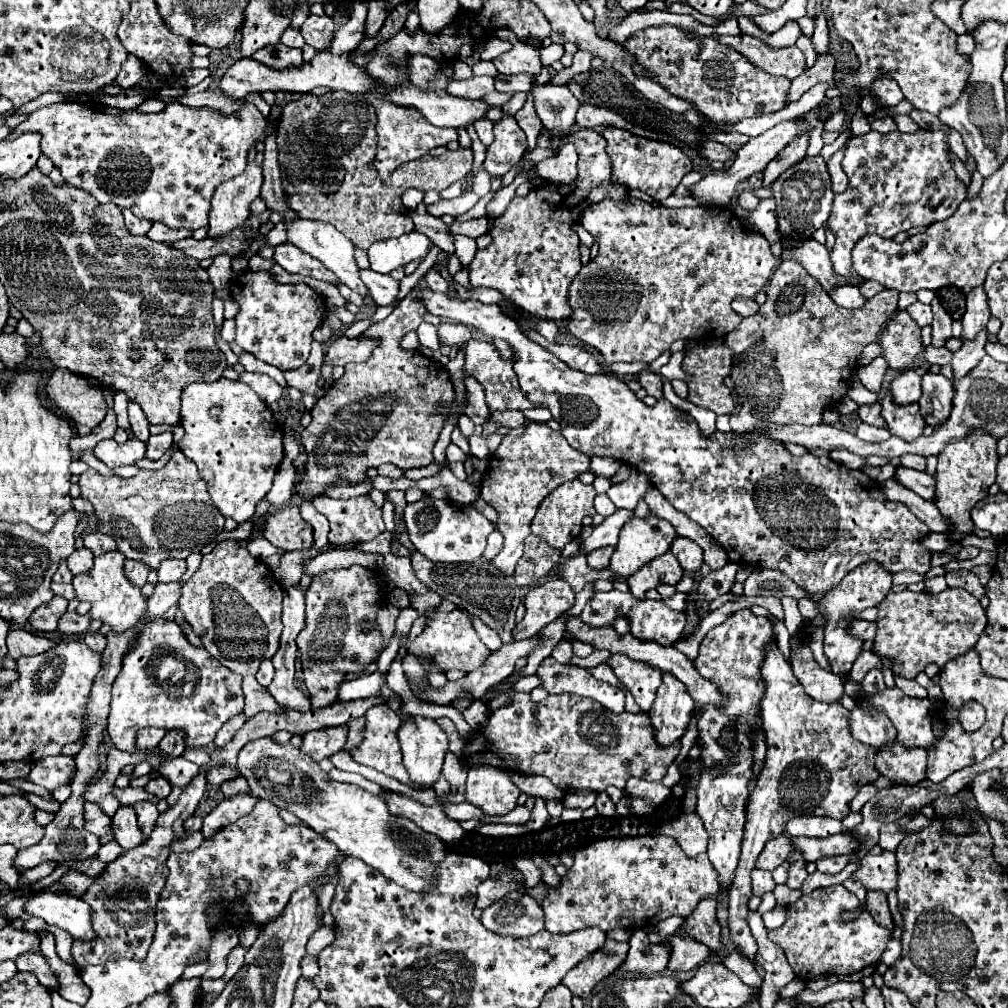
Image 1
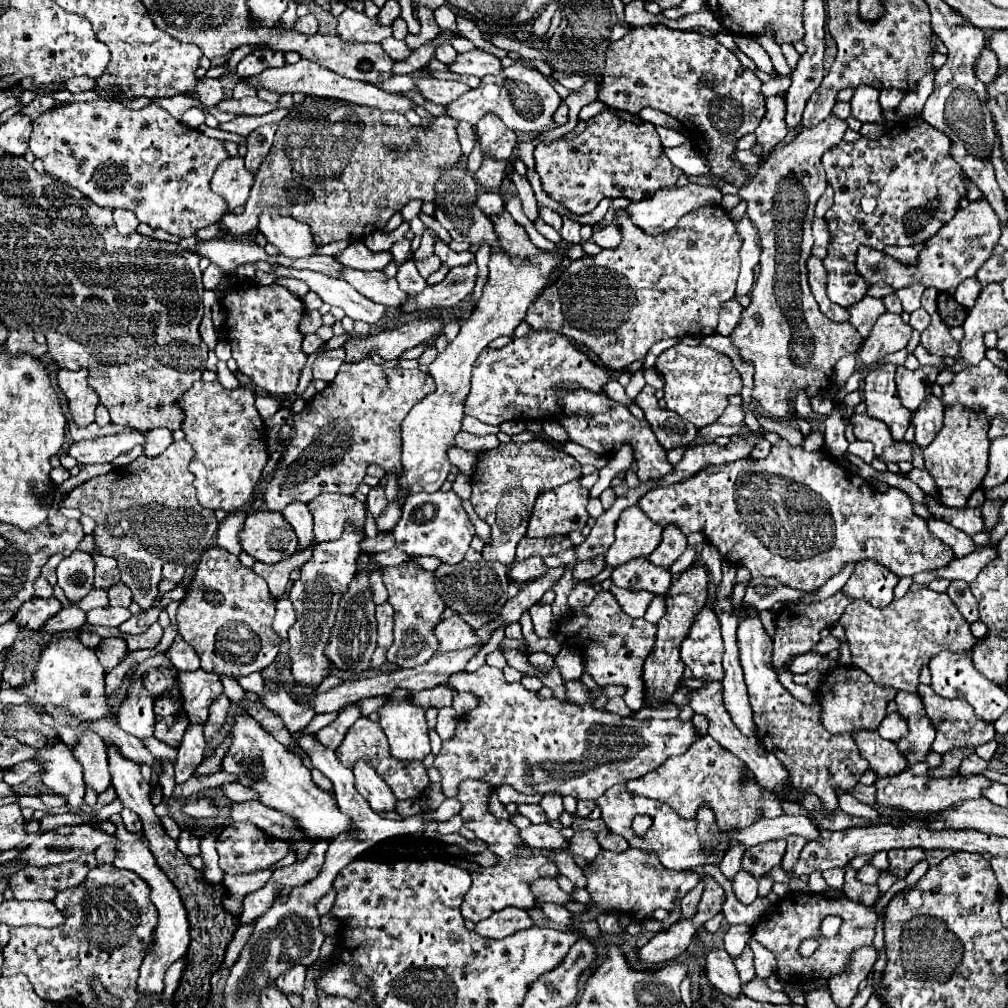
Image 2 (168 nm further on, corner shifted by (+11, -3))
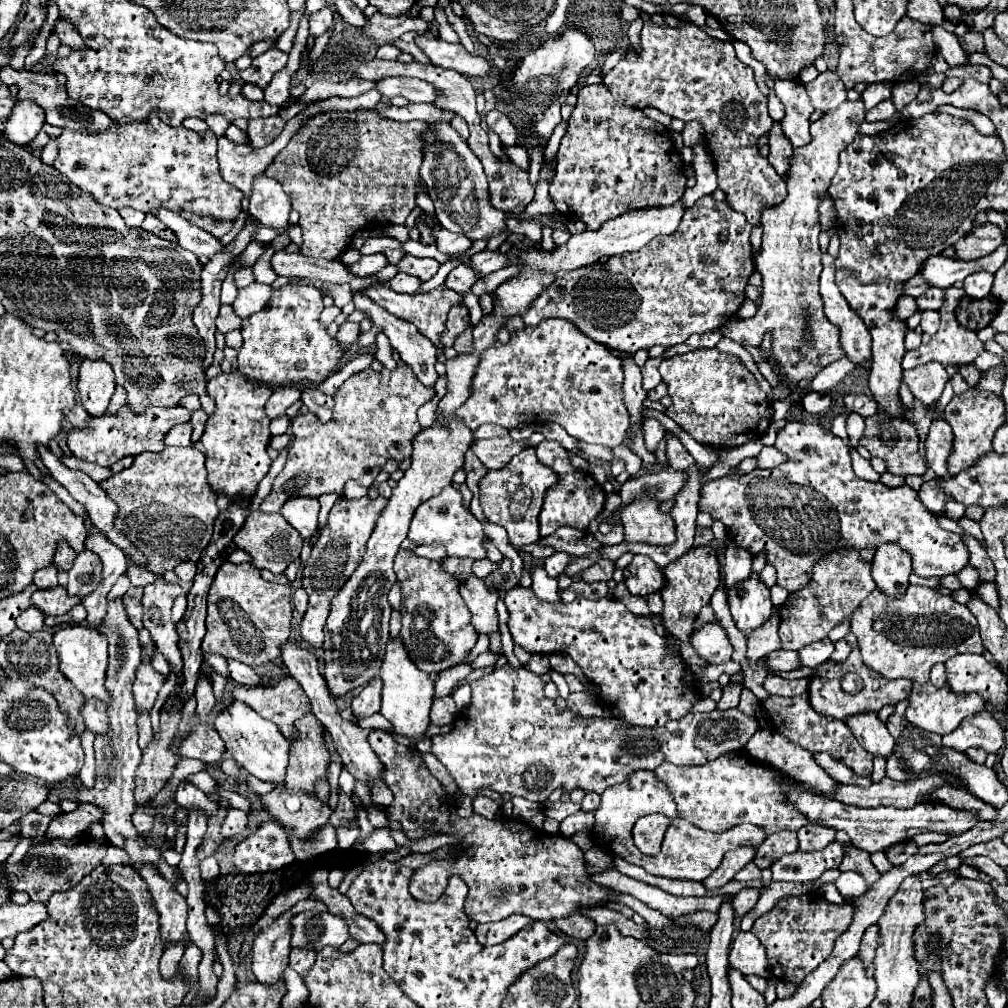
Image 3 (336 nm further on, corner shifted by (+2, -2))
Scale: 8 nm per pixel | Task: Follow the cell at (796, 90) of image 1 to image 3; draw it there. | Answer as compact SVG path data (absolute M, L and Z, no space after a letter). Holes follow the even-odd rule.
M774 122L772 130L768 132L768 146L770 146L770 154L768 160L774 166L774 170L784 178L786 170L788 170L788 158L792 156L792 142L786 138L786 134L782 132L782 124Z

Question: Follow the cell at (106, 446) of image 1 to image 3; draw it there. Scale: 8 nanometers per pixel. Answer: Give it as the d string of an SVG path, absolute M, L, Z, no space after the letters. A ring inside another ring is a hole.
M128 406L120 408L116 416L112 414L104 414L100 418L92 418L90 420L90 428L86 430L70 430L70 436L68 436L68 448L72 450L72 454L84 462L94 462L94 464L100 464L100 466L112 466L114 462L118 462L120 458L132 454L140 454L144 450L152 450L152 452L160 452L164 450L164 434L176 426L176 424L182 424L182 422L188 422L190 420L190 412L184 410L184 408L174 408L174 410L162 410L162 408L156 408L156 410L146 410L146 412L132 412Z

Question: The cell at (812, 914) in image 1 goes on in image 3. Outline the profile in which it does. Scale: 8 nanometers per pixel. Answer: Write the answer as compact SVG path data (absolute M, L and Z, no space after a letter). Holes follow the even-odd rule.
M810 892L802 896L782 898L770 912L754 922L752 932L766 946L772 976L782 982L800 984L810 972L818 968L818 964L830 956L836 938L850 926L852 918L852 904L832 904L818 892Z

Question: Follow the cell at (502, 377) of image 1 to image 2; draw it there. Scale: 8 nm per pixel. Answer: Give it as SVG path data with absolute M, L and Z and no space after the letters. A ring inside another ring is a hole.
M529 331L525 337L511 337L503 349L483 349L473 365L471 393L465 399L465 415L471 415L487 425L503 421L535 421L563 413L559 391L585 389L605 393L611 373L595 365L579 351L569 337L551 331Z

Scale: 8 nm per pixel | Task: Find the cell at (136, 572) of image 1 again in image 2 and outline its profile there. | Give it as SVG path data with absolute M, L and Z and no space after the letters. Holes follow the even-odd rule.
M117 583L109 589L109 605L111 607L129 607L131 605L131 593L125 583Z

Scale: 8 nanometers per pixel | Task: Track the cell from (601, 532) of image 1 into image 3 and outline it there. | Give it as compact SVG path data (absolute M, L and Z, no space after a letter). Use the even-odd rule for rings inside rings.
M554 552L552 556L548 556L544 560L544 570L548 572L548 576L558 578L564 572L564 568L566 568L568 562L570 562L570 556L566 552Z

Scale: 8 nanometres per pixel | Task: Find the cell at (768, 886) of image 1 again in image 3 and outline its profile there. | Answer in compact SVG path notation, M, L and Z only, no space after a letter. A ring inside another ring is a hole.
M742 888L736 896L734 896L734 910L736 910L736 916L744 916L748 914L756 902L760 898L760 890L758 888Z

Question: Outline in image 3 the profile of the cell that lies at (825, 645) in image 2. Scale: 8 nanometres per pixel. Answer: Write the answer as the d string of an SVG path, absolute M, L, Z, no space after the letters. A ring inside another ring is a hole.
M830 638L826 640L820 640L818 644L810 644L806 648L802 648L798 654L800 654L800 660L802 660L802 666L818 666L822 662L826 662L834 652L834 642Z

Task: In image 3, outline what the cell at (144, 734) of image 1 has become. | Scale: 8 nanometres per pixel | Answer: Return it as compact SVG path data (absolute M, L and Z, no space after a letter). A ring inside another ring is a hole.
M140 664L136 670L136 680L134 680L134 700L136 700L136 712L150 714L160 688L164 686L166 678L156 672L150 664Z

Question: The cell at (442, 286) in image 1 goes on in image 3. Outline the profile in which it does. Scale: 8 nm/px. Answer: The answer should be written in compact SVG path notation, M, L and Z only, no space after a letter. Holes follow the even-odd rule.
M398 272L392 280L390 280L390 288L394 292L404 292L404 294L414 294L418 292L418 288L422 286L422 280L418 280L416 276L410 276L410 274L404 274L404 272Z

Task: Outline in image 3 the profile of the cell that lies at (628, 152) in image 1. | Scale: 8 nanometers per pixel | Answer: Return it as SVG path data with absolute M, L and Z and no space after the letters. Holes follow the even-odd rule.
M603 82L597 84L586 85L578 92L578 104L576 104L576 110L572 112L572 118L568 120L568 130L560 142L560 148L558 148L558 154L556 154L556 176L552 180L552 186L550 186L550 198L556 206L556 210L568 218L568 220L582 220L588 230L598 230L604 222L632 210L632 208L646 208L646 206L666 206L666 204L672 204L676 202L682 194L684 194L684 188L686 188L686 176L684 176L684 164L680 160L680 152L674 148L674 142L672 142L672 136L666 132L666 128L654 120L650 120L642 110L638 108L628 108L628 106L622 106L618 104L610 90L606 88Z

